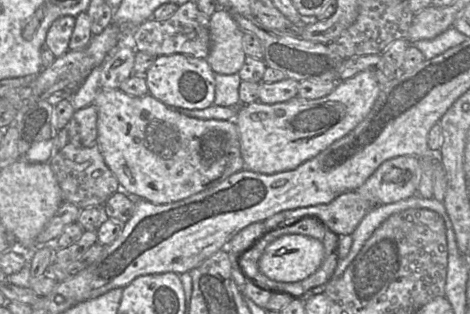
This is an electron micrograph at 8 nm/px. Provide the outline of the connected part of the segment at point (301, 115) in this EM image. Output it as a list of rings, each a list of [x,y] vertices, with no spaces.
[[[362,71],[352,78],[337,81],[333,91],[319,99],[295,97],[282,103],[264,104],[256,101],[238,106],[234,121],[240,137],[243,170],[267,175],[294,170],[363,121],[380,90],[381,86],[374,74]]]

